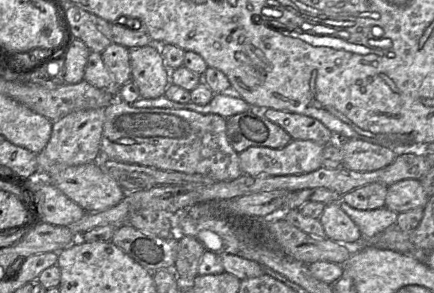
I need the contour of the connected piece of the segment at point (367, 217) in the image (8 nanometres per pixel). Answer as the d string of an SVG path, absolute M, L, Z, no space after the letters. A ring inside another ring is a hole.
M339 201L341 209L355 222L364 239L370 239L397 222L398 213L381 207L372 210L359 210Z

